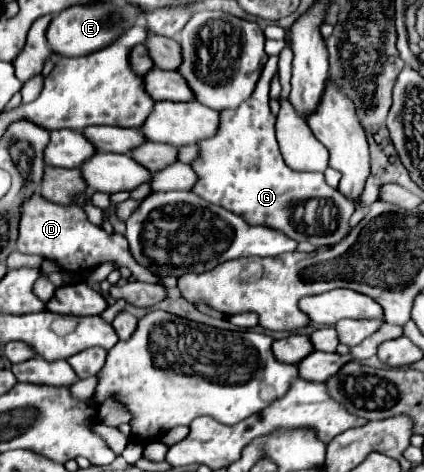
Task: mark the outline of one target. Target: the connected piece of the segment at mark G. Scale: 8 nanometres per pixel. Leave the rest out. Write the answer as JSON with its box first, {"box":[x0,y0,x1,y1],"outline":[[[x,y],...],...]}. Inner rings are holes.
{"box":[193,57,355,247],"outline":[[[269,57],[259,83],[247,101],[243,101],[237,109],[221,111],[217,135],[199,141],[201,155],[193,161],[199,181],[193,187],[193,193],[247,219],[251,225],[279,229],[295,241],[309,241],[315,247],[337,245],[351,231],[349,219],[355,211],[355,203],[345,199],[339,189],[329,187],[323,173],[301,173],[285,165],[275,139],[275,115],[269,109],[269,87],[271,79],[277,75],[277,61],[277,57]],[[311,199],[319,201],[313,211],[315,231],[311,231],[311,225],[305,219],[305,205]]]}

